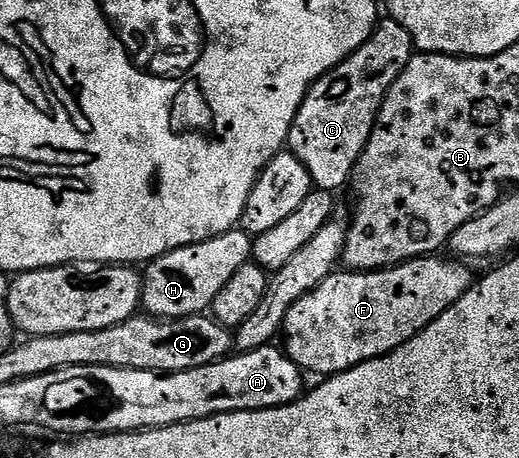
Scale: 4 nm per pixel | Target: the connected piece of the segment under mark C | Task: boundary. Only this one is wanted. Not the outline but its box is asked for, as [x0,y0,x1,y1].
[288,20,416,192]

